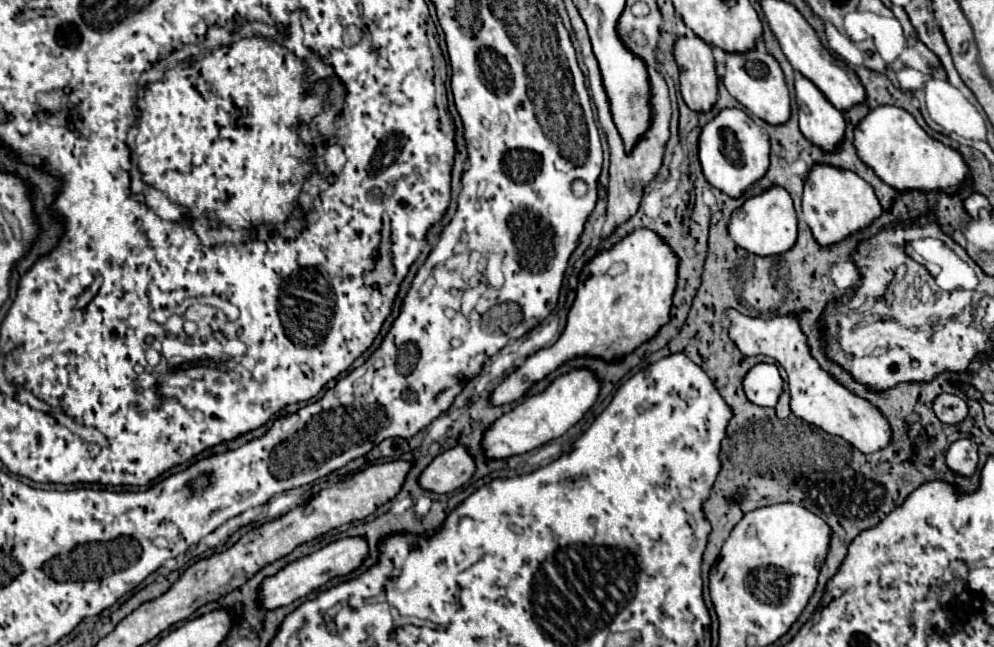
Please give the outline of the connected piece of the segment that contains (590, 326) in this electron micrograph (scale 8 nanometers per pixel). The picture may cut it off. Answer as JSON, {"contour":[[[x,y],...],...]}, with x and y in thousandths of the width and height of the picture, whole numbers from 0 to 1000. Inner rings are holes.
{"contour":[[[640,354],[634,360],[630,369],[626,369],[618,385],[602,391],[590,413],[588,413],[588,434],[581,440],[579,465],[571,484],[571,499],[563,524],[551,536],[543,539],[541,546],[533,549],[515,580],[509,583],[509,589],[497,601],[495,607],[495,623],[497,626],[507,626],[521,620],[537,592],[545,589],[549,580],[559,573],[563,564],[567,564],[573,555],[579,552],[602,552],[610,561],[626,558],[632,546],[642,539],[646,530],[654,527],[666,499],[674,493],[674,468],[678,459],[678,444],[682,434],[682,394],[678,394],[678,385],[658,357],[654,354]],[[618,410],[618,425],[612,425],[612,419]]]}

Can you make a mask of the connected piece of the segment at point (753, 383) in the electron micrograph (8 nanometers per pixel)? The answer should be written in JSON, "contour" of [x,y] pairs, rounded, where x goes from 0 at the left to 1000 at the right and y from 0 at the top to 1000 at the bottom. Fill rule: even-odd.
{"contour":[[[765,561],[748,586],[751,614],[767,629],[779,629],[787,607],[787,583],[781,564]]]}

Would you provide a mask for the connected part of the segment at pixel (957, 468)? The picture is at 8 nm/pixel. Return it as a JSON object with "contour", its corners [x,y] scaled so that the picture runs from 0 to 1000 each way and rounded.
{"contour":[[[966,679],[958,685],[952,700],[952,716],[960,731],[978,734],[984,716],[984,688],[976,679]]]}

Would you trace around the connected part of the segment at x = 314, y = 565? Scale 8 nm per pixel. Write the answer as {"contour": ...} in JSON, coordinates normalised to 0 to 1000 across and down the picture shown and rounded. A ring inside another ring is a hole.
{"contour":[[[346,830],[340,833],[324,849],[320,849],[314,858],[308,858],[296,870],[290,870],[284,883],[280,883],[276,892],[266,895],[266,901],[262,904],[262,935],[266,941],[278,941],[284,935],[292,935],[294,929],[310,920],[312,913],[324,907],[326,901],[330,901],[336,892],[346,892],[354,883],[358,883],[366,867],[370,864],[370,839],[366,830]]]}

